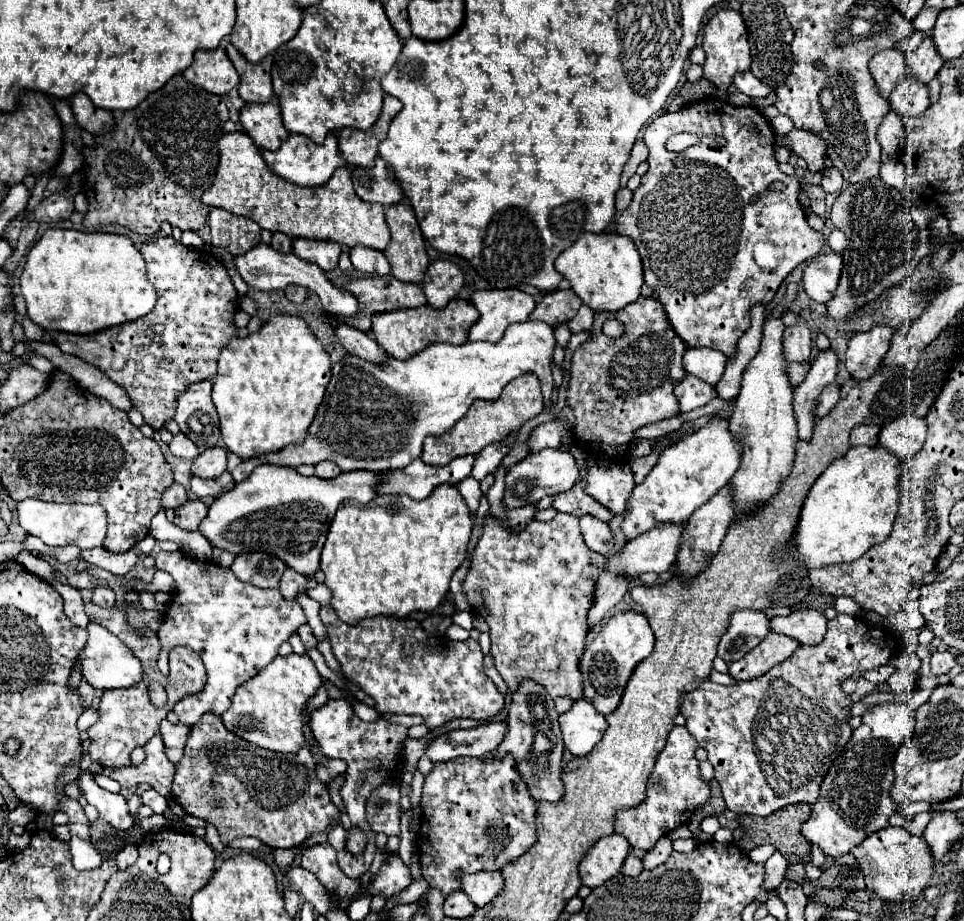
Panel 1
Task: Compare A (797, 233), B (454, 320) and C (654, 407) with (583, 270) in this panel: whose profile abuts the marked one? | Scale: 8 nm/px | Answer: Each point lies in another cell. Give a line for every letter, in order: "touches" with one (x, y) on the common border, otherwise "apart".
A: touches (636, 251)
B: apart
C: touches (619, 309)

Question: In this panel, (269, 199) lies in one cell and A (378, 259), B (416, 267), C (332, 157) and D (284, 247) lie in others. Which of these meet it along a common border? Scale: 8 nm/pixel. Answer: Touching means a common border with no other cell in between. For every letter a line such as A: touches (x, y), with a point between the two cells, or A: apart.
A: touches (365, 245)
B: touches (388, 229)
C: touches (291, 181)
D: touches (283, 233)

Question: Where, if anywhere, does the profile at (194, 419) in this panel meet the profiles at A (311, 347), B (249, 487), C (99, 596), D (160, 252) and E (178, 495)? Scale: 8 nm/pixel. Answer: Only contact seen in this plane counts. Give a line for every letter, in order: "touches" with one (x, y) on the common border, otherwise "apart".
A: touches (215, 409)
B: apart
C: apart
D: touches (183, 391)
E: apart

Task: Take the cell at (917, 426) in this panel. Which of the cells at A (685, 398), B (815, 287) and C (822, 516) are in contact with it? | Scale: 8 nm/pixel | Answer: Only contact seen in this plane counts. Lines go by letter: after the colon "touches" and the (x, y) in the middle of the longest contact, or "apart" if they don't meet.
A: apart
B: apart
C: touches (890, 452)

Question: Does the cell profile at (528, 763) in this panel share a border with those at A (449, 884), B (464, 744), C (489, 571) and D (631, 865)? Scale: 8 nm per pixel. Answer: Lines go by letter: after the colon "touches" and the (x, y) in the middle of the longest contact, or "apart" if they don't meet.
A: touches (518, 774)
B: touches (504, 736)
C: touches (537, 684)
D: apart

